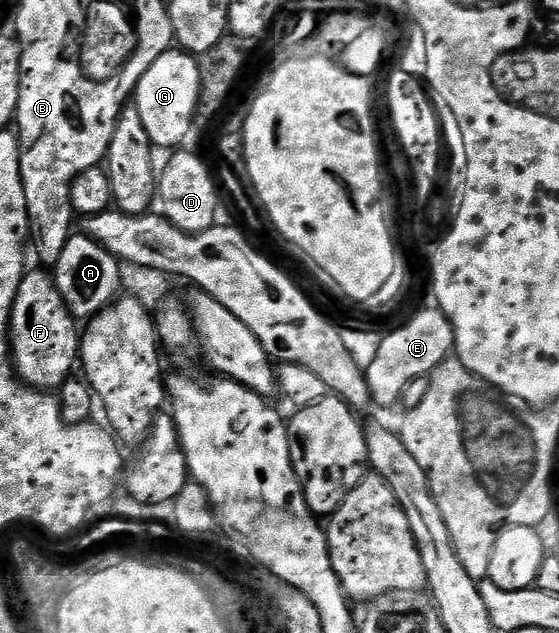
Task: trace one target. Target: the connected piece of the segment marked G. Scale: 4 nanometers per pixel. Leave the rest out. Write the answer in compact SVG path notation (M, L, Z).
M171 50L160 54L160 58L148 66L148 74L140 78L132 102L140 110L144 130L148 130L148 138L155 149L174 150L187 143L186 135L191 135L194 126L194 111L198 108L199 94L200 70L198 60L191 53Z

